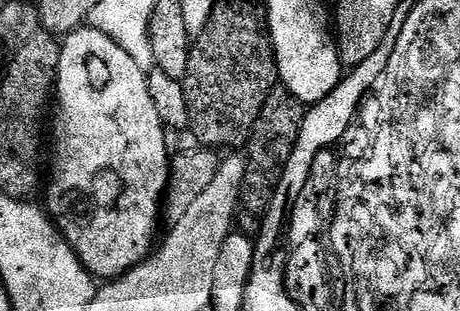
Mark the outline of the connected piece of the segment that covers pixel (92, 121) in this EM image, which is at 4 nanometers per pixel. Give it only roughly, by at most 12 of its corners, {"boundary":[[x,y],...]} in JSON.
{"boundary":[[63,36],[47,214],[88,274],[153,254],[170,150],[134,57]]}

